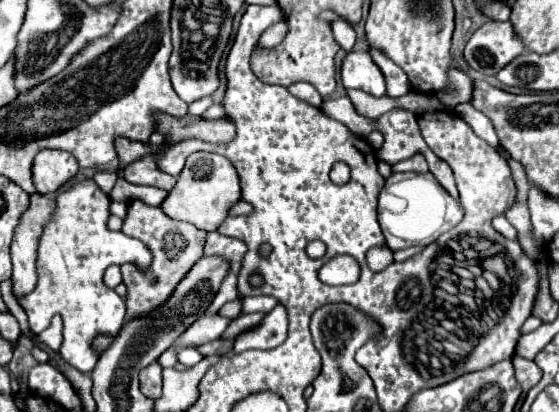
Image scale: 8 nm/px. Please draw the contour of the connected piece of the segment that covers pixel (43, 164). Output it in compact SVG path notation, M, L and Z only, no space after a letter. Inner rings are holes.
M64 150L40 152L34 160L32 180L40 194L50 194L60 190L78 172L78 160Z

